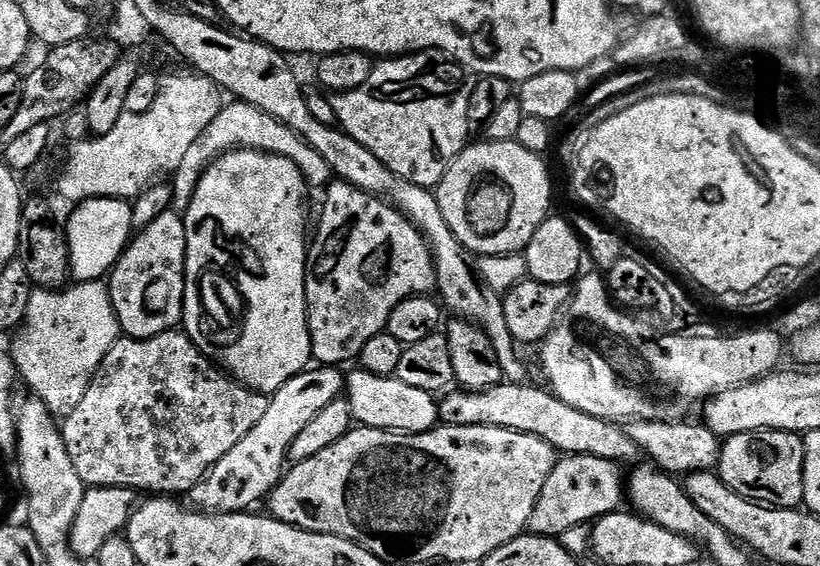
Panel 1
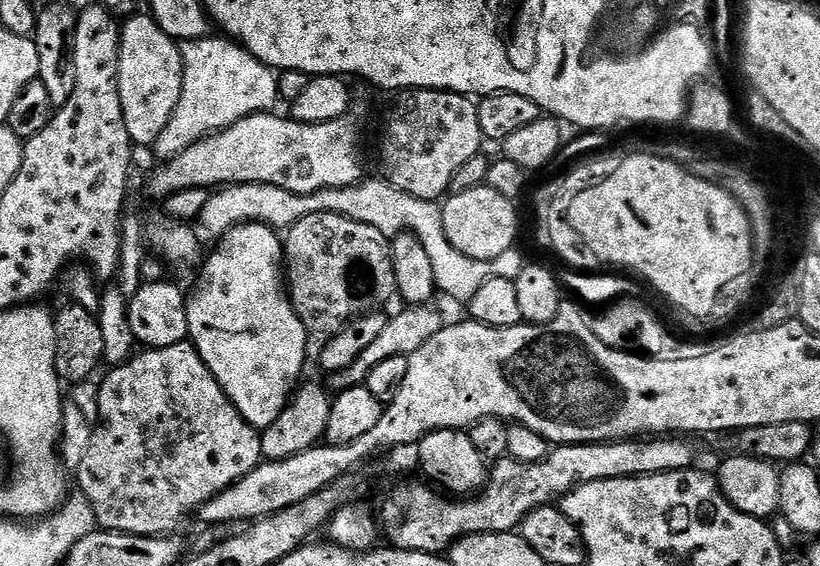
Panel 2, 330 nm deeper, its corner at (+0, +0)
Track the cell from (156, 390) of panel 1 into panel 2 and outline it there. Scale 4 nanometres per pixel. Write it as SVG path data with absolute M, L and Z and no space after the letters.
M191 342L141 353L115 365L101 382L96 396L100 421L95 421L86 458L74 476L80 483L79 495L88 499L103 531L167 536L175 533L191 512L193 515L210 498L260 465L260 432L245 422Z

